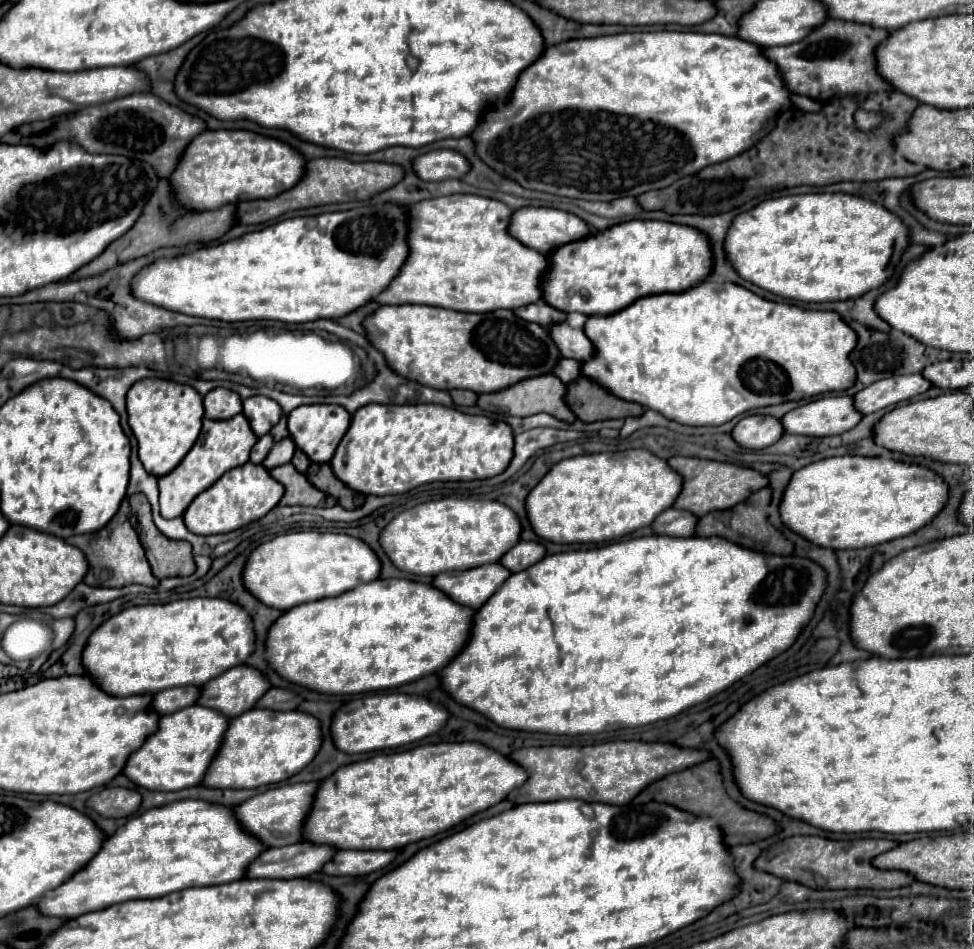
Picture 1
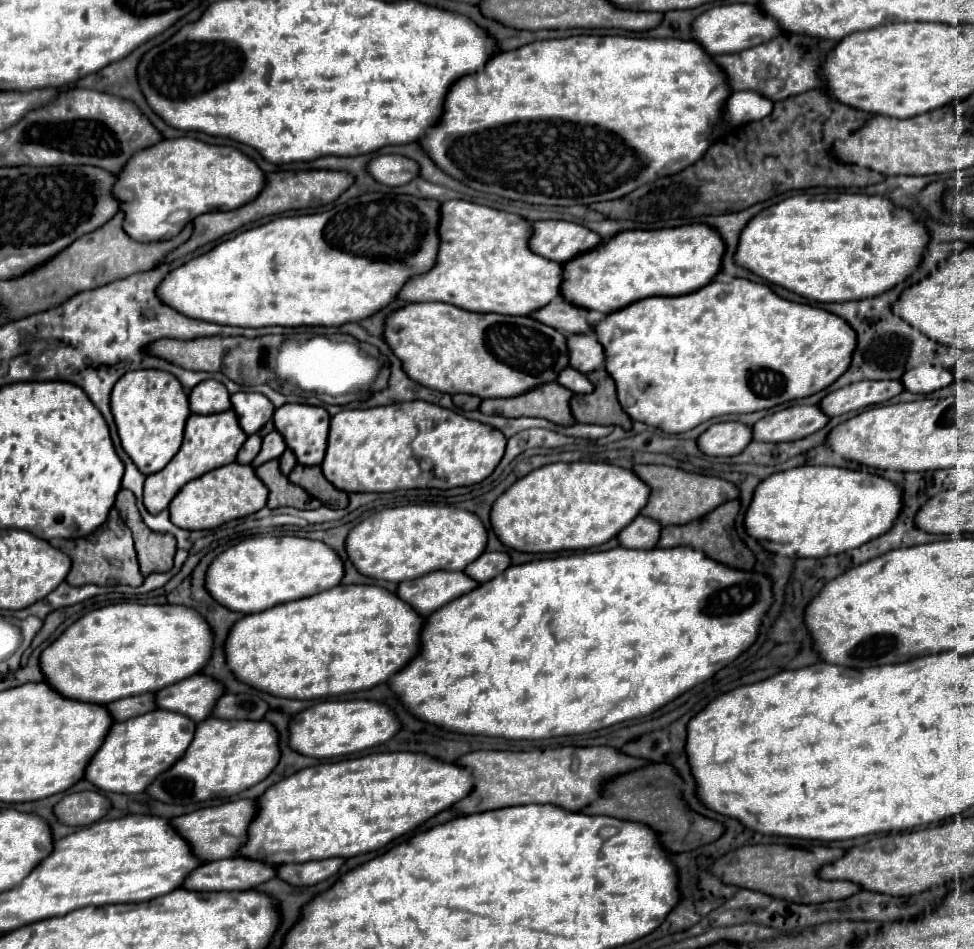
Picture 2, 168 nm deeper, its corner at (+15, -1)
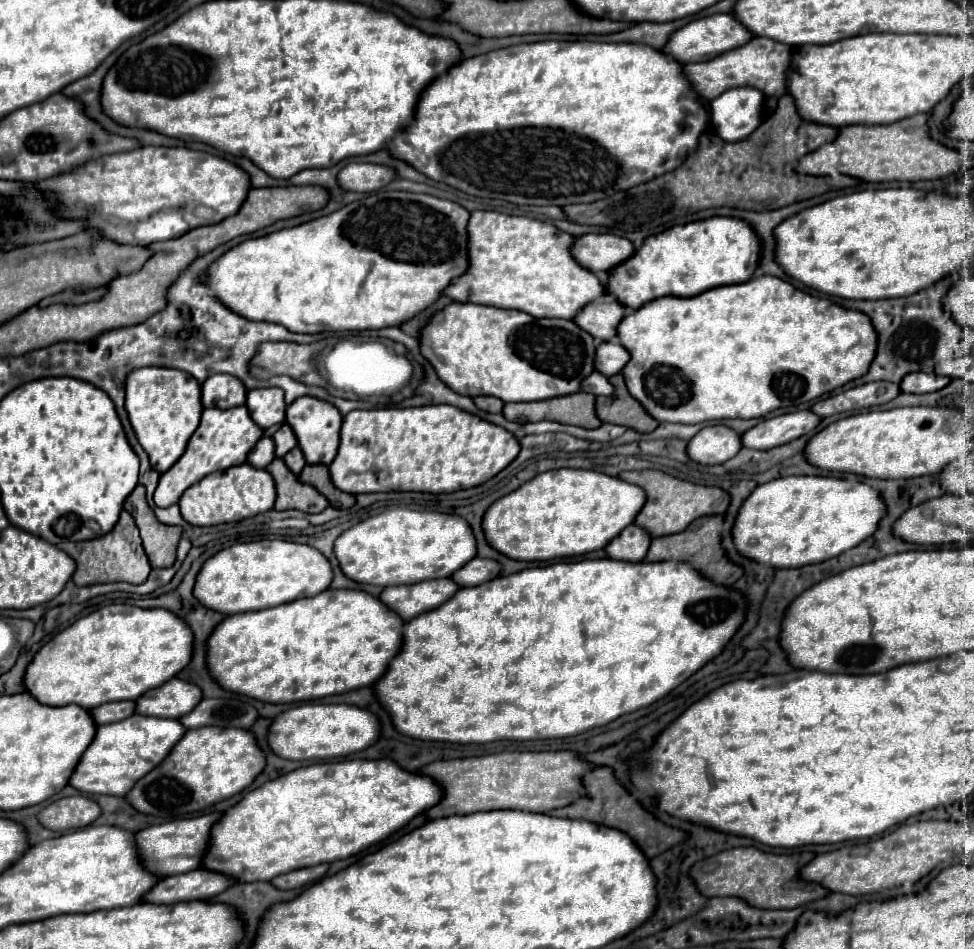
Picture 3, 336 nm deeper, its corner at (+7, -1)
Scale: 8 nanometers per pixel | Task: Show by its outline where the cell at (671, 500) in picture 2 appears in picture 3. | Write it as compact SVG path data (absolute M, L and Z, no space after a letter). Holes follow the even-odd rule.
M642 470L642 472L620 472L620 478L624 482L636 484L646 492L646 504L642 506L642 510L638 512L634 524L644 528L652 538L658 536L670 536L670 534L678 534L682 530L686 530L686 526L700 518L700 516L710 516L710 514L724 514L728 504L730 504L730 496L714 486L698 486L698 484L690 484L686 480L674 478L670 474L664 474L660 470Z

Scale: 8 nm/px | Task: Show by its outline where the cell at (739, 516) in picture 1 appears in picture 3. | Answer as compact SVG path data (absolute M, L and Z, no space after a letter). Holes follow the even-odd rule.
M704 516L704 518L694 520L680 534L652 538L650 550L644 562L664 562L664 560L684 562L684 564L690 564L694 570L698 570L704 578L710 578L712 582L716 582L718 586L732 586L742 576L744 570L726 558L720 546L720 528L722 528L722 516Z

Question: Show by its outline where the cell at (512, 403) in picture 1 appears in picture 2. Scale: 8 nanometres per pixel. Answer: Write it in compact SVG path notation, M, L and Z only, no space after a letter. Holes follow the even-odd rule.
M558 382L540 384L520 396L512 398L488 398L482 400L480 412L482 414L500 414L504 418L518 418L518 416L538 416L548 418L560 426L572 426L576 420L570 414L568 400L572 392Z

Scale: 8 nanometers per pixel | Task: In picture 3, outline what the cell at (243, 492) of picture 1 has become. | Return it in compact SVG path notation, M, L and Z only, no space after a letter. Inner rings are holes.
M240 464L222 472L214 472L202 478L200 482L192 484L192 488L182 494L178 506L186 522L194 526L214 526L224 522L238 522L268 512L274 508L274 498L276 490L272 476L266 470L252 468L250 464Z

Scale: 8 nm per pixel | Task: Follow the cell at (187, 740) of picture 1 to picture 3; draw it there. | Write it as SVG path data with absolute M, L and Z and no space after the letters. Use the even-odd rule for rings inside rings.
M134 714L124 722L98 726L92 744L80 756L80 762L76 764L76 770L72 772L68 784L86 794L124 796L142 776L154 770L168 756L168 752L184 736L184 732L186 728L178 720L140 714Z

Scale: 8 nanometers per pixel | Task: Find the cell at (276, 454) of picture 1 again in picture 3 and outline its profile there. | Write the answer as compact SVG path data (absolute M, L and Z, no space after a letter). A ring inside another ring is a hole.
M284 422L280 426L280 430L274 434L274 442L276 442L276 456L282 458L286 452L290 452L296 446L296 436L292 432L292 428Z

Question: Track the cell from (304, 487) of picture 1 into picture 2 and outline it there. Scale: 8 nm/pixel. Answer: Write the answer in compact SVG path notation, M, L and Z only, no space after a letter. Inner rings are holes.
M278 460L266 462L264 466L256 468L256 476L266 484L270 490L268 496L268 508L280 508L280 506L294 506L304 510L310 502L310 494L304 492L300 486L288 482L288 478L280 472Z

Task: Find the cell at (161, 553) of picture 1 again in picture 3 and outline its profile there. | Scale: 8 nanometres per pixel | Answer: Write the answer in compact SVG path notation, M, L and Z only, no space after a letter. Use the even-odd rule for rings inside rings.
M136 486L132 494L124 502L124 510L128 510L142 536L144 550L148 554L148 560L152 568L168 568L176 560L176 546L180 540L180 528L178 526L164 526L158 522L156 514L150 510L146 496L144 496L144 486Z

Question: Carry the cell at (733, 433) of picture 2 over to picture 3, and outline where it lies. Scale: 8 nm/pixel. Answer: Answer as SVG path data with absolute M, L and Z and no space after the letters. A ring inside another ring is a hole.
M718 424L706 426L694 438L690 438L686 452L690 460L704 466L714 466L734 458L740 448L742 448L740 436L732 428Z

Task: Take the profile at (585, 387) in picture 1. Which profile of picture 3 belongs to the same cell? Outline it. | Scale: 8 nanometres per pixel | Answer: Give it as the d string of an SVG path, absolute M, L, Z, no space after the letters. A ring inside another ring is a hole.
M616 374L610 378L610 382L616 386L616 392L612 396L598 396L596 400L596 414L602 422L620 424L626 428L634 428L638 432L652 432L658 428L658 420L654 420L644 406L626 388L624 376Z

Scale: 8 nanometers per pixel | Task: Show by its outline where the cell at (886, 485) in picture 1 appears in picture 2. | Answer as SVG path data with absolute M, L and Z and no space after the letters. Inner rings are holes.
M798 466L776 472L758 484L744 526L770 552L822 558L886 534L894 526L902 504L902 488L882 476L836 466Z

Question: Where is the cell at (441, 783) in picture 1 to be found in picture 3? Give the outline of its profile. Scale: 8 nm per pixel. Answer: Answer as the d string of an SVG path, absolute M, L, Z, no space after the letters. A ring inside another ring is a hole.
M342 760L342 762L324 762L324 764L304 766L304 768L298 768L294 772L288 772L284 776L278 776L274 780L268 780L266 784L248 792L238 804L234 804L232 808L226 810L224 818L220 818L220 826L216 826L216 830L212 830L212 854L208 854L208 858L204 858L202 868L210 870L210 872L226 874L236 882L258 882L258 880L268 882L274 876L280 876L280 874L286 874L286 872L292 872L292 870L298 870L298 868L316 866L316 864L324 864L324 862L334 862L334 860L342 860L342 858L348 858L352 854L358 854L360 850L372 846L374 842L380 842L380 840L388 838L390 832L396 832L398 828L402 828L416 814L434 806L440 798L442 798L442 790L436 782L432 782L432 778L420 776L420 774L414 774L414 772L406 772L394 760Z

